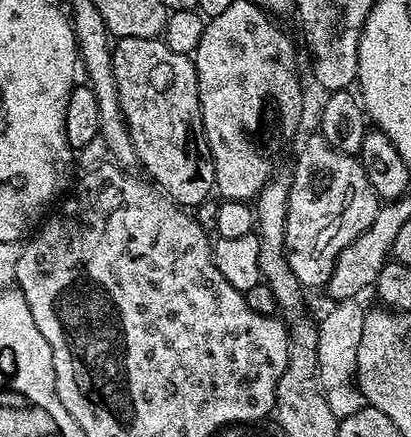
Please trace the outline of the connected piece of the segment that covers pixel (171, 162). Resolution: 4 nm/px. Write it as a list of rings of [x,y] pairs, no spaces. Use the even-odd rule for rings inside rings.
[[[121,38],[113,45],[114,54],[114,73],[116,74],[116,90],[120,94],[120,110],[126,119],[128,126],[128,134],[132,134],[132,146],[136,146],[136,154],[140,163],[141,169],[146,170],[145,175],[161,191],[165,192],[167,196],[176,204],[182,205],[187,210],[194,210],[197,204],[202,204],[209,198],[210,192],[215,191],[214,187],[214,167],[212,166],[212,154],[208,146],[208,138],[204,134],[204,122],[202,121],[202,111],[200,110],[200,90],[198,89],[198,75],[194,69],[194,61],[190,56],[184,54],[176,54],[176,50],[172,50],[166,45],[165,39],[155,38],[149,40],[148,38]]]

